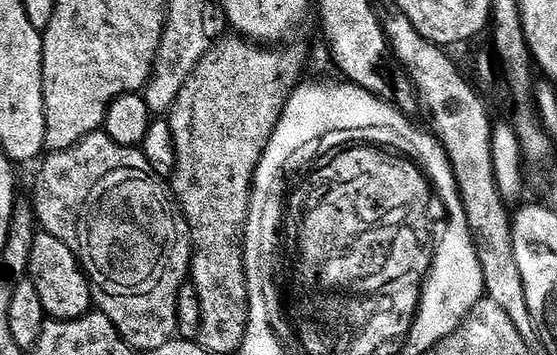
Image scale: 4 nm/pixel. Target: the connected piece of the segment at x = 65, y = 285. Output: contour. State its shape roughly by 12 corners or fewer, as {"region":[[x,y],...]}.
{"region":[[37,236],[27,276],[45,314],[77,321],[94,305],[80,262]]}

